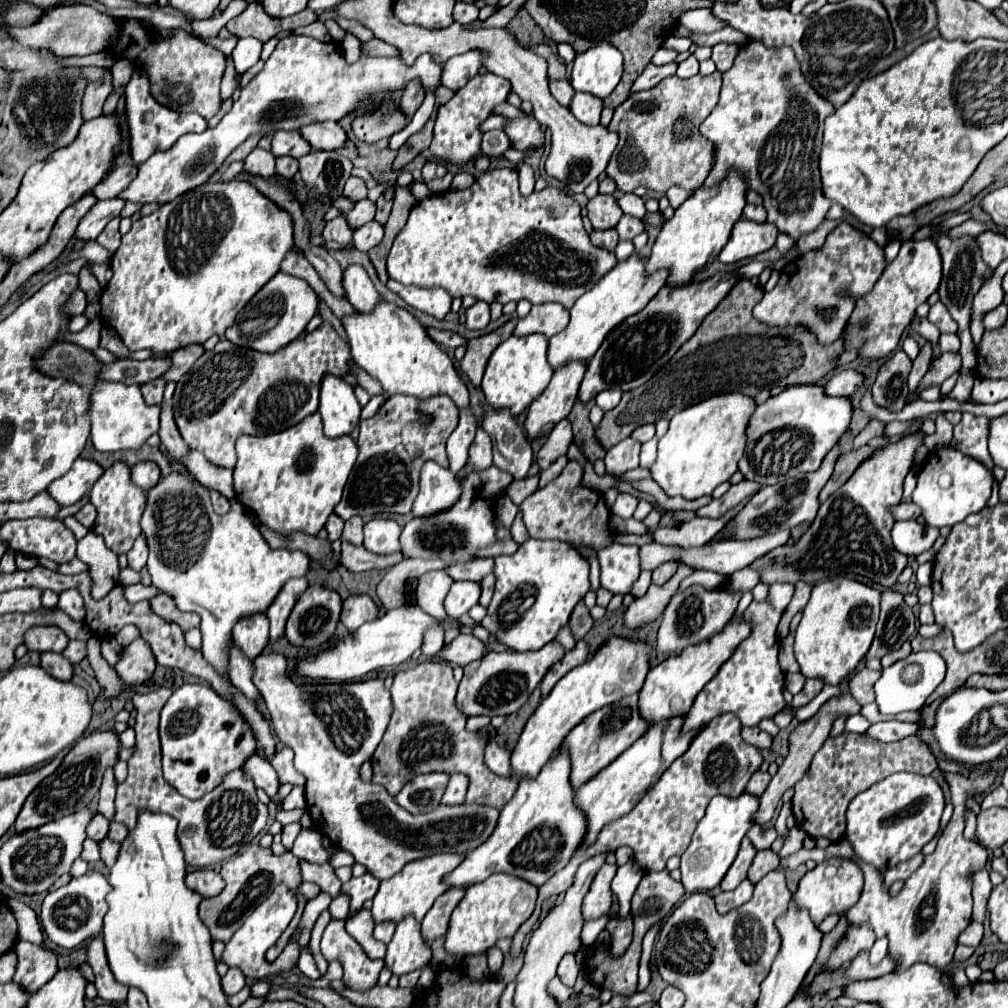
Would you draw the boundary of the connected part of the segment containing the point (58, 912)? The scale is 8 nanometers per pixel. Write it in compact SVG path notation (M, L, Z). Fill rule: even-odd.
M89 870L87 874L73 878L69 884L61 886L59 890L49 892L41 908L41 926L47 938L61 948L75 948L83 940L99 934L103 928L103 916L107 912L105 896L109 892L111 892L109 880L97 870Z

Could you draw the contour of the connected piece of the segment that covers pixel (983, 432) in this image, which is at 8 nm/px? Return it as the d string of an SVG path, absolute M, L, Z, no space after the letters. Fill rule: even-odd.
M963 412L961 422L955 426L951 446L959 452L979 460L987 468L995 468L988 450L989 419L983 416L975 416L969 412Z

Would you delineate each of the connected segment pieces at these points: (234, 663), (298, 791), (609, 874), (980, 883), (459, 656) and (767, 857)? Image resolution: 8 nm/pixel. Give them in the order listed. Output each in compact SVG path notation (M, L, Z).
M233 644L231 646L231 664L229 664L229 676L233 686L237 686L253 704L261 700L259 688L255 688L251 676L255 674L255 668L251 668L251 660Z
M293 788L289 792L289 796L283 800L283 810L293 810L293 808L305 808L305 796L303 796L303 788Z
M603 864L601 870L597 872L593 884L591 884L591 890L587 892L585 896L585 902L583 902L583 920L597 920L605 914L609 914L611 910L611 904L613 904L613 892L611 892L611 880L615 876L615 870L617 866L611 866L611 864Z
M981 870L975 876L973 882L973 922L983 922L985 920L985 912L987 912L987 900L991 896L991 882L989 882L989 872Z
M471 632L469 634L459 634L441 654L439 658L445 660L445 662L451 662L451 664L459 664L459 666L465 666L473 660L479 660L485 656L485 650L487 650L487 644L481 642L479 638L475 638Z
M771 848L759 850L757 856L755 856L755 860L753 860L753 866L749 868L749 876L747 878L753 884L757 884L765 874L769 874L775 868L779 868L779 860L781 860L781 856L777 852L773 852Z

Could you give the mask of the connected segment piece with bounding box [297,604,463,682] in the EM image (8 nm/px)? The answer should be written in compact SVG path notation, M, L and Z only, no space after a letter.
M403 604L395 610L385 612L385 616L363 624L355 634L347 634L347 638L339 638L331 642L335 650L319 654L315 660L299 660L299 676L307 680L327 680L327 682L353 682L361 680L367 672L389 668L405 662L417 648L423 644L423 636L431 626L441 626L443 630L455 628L461 632L463 624L457 618L447 616L445 620L437 620L431 614L423 612L419 606Z

